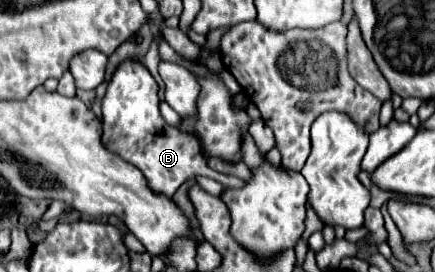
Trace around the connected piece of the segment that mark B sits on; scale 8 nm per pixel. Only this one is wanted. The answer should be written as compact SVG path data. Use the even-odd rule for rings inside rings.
M125 59L119 63L119 67L115 69L109 85L107 85L107 93L103 97L103 143L105 147L109 147L109 151L117 153L119 157L123 157L127 163L135 165L147 179L147 185L151 191L159 193L159 195L169 195L169 199L173 197L173 193L177 191L177 187L181 183L185 183L187 179L193 179L195 175L205 175L211 177L215 181L219 181L225 187L241 187L243 179L231 177L231 175L223 175L213 171L211 167L207 167L201 151L199 151L199 141L193 135L185 135L177 129L173 129L171 125L167 125L159 113L159 97L157 97L157 81L153 79L153 75L145 69L145 65L137 59Z

